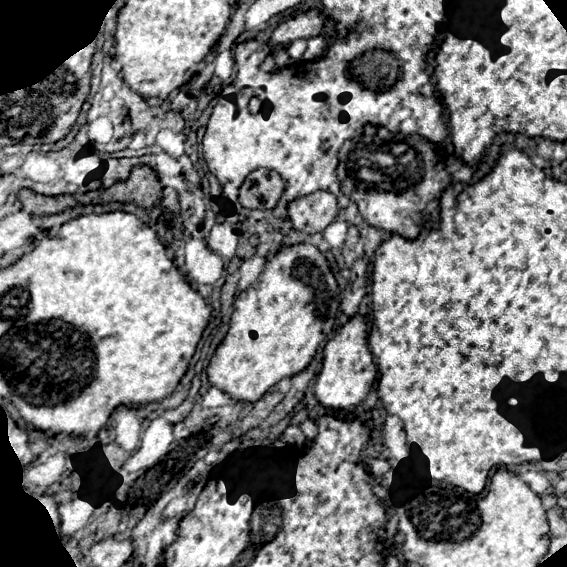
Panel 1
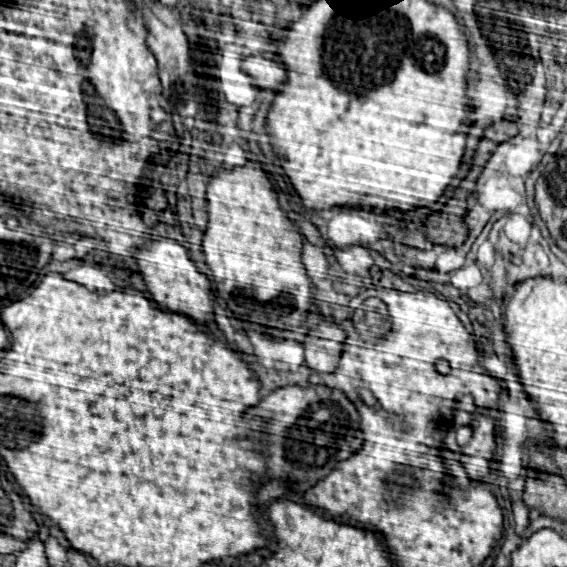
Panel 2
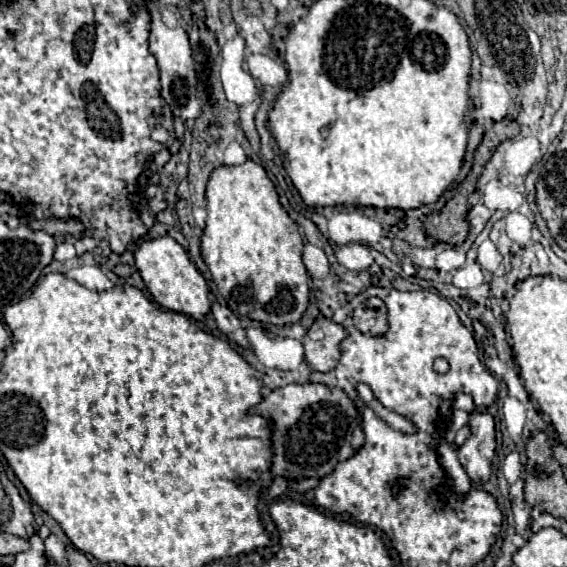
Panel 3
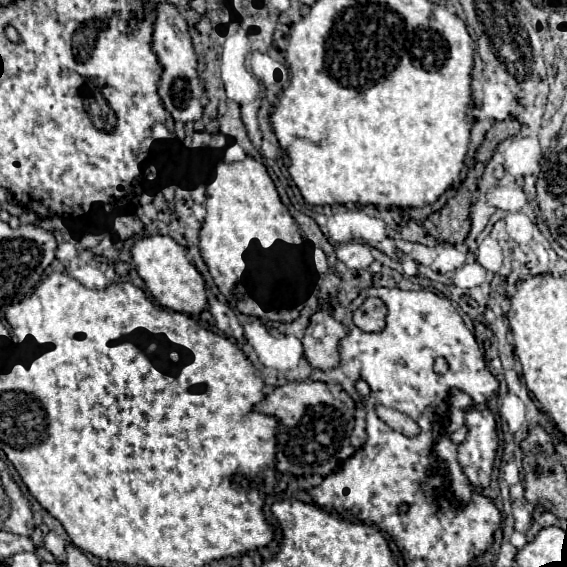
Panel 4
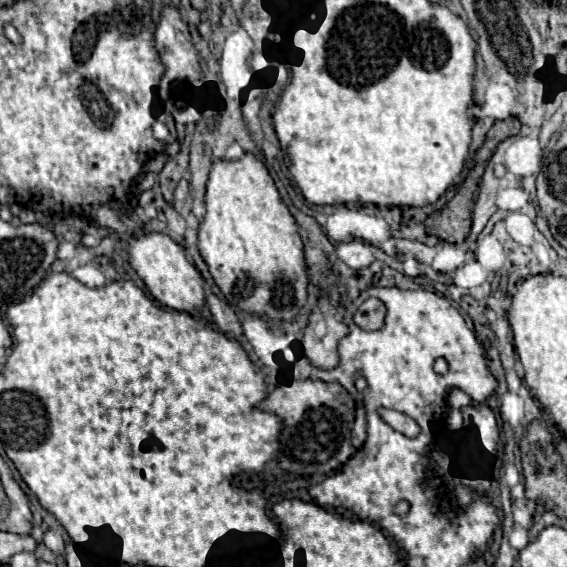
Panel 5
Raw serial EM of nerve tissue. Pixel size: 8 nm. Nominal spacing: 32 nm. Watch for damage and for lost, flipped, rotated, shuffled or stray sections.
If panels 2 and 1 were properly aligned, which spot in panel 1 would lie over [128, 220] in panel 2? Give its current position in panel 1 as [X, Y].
[326, 446]

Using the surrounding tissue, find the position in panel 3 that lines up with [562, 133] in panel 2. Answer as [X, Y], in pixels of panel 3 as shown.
[562, 133]

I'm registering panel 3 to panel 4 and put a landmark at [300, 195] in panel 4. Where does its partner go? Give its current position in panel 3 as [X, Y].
[300, 195]

